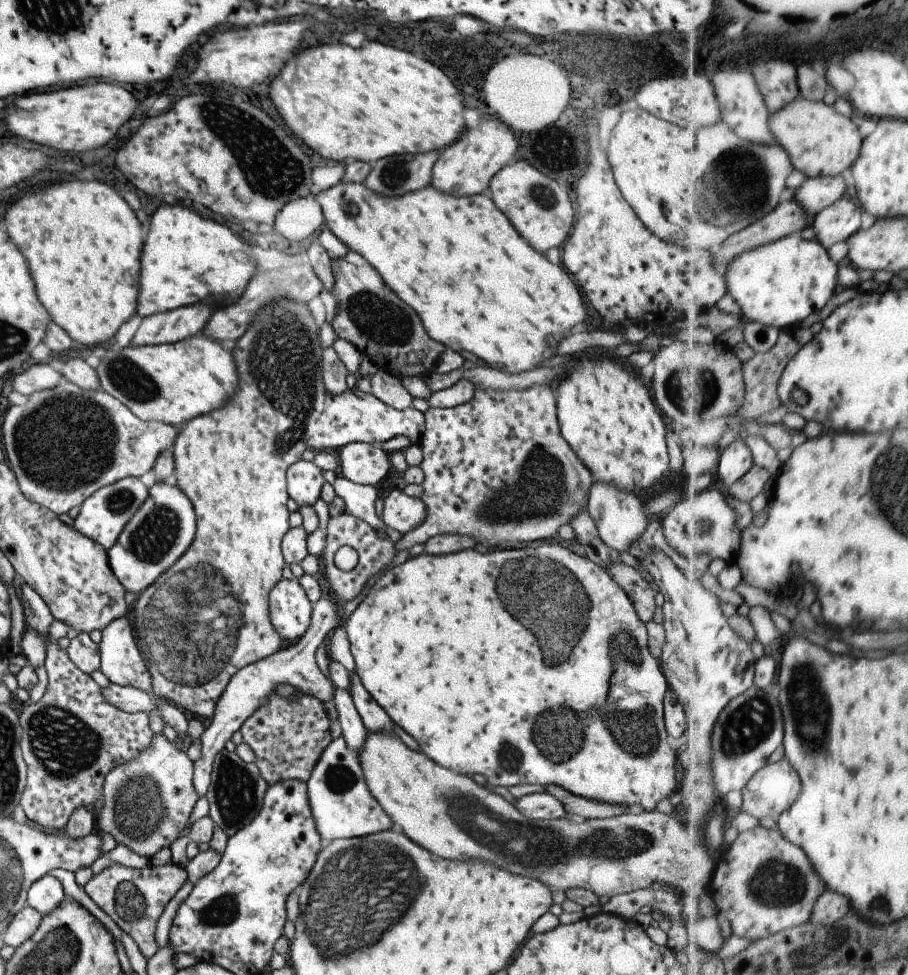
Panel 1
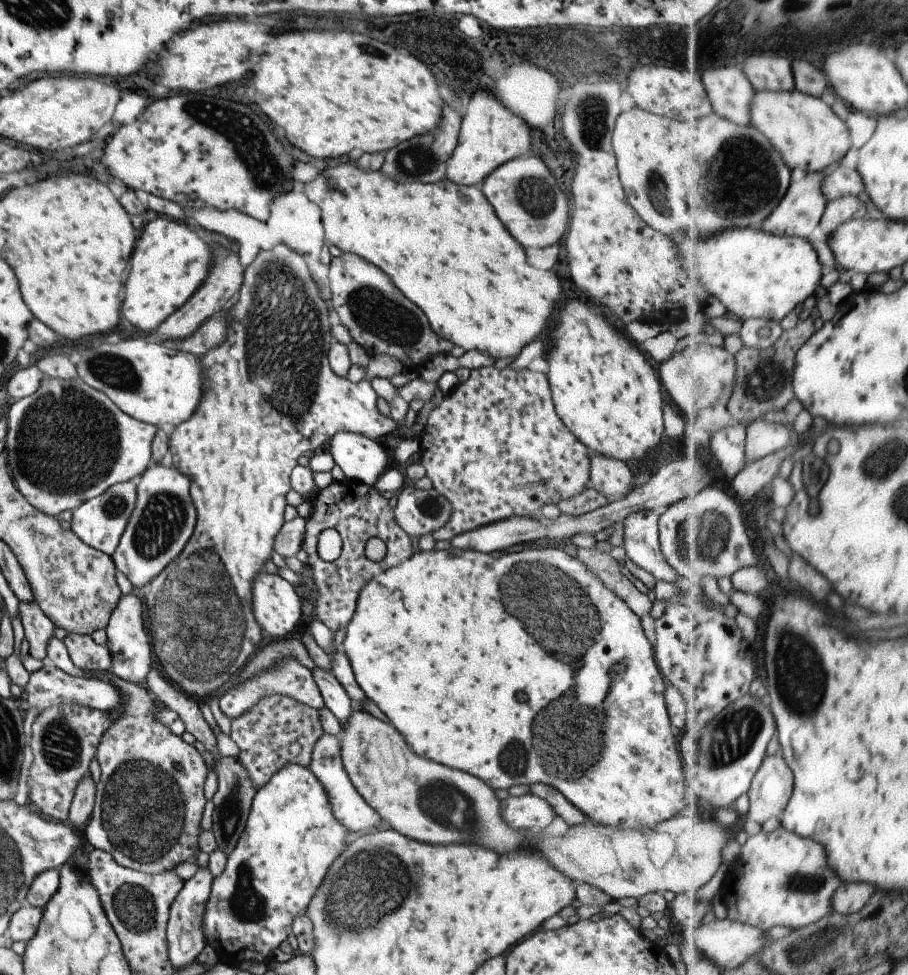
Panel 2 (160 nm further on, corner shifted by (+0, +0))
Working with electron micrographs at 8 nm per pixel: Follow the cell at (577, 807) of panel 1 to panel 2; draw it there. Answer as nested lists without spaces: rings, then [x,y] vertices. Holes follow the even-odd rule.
[[[533,783],[528,785],[529,794],[543,799],[569,827],[582,824],[587,817],[579,812],[558,790],[546,784]]]

